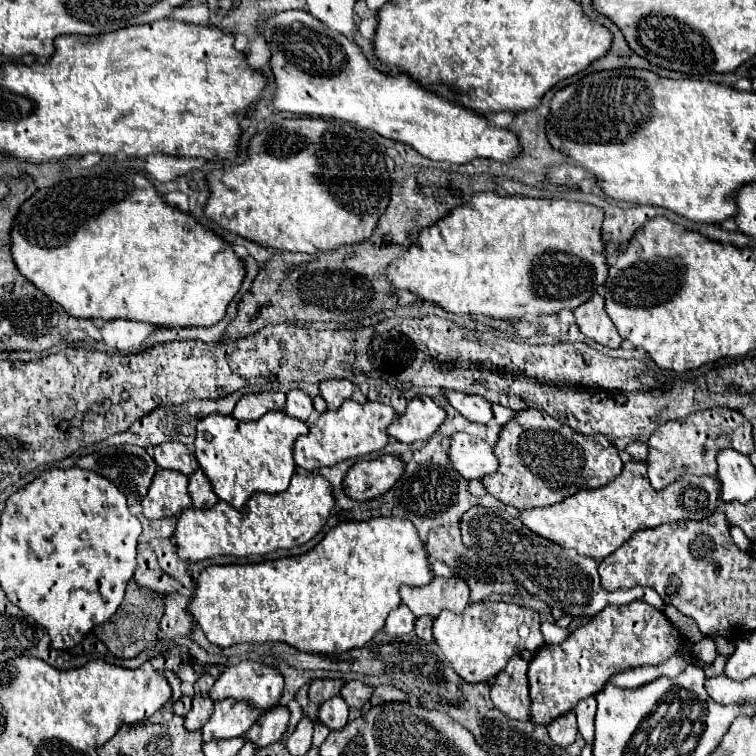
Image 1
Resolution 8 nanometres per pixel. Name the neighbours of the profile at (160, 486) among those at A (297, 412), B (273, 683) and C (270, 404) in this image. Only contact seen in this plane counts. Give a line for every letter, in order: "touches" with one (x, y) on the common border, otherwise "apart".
A: apart
B: apart
C: apart

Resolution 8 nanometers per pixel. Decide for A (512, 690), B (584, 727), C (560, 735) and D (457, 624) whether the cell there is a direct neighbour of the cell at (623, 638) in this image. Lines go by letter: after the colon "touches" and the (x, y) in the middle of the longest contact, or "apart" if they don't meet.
A: touches (528, 692)
B: touches (582, 699)
C: touches (559, 715)
D: touches (539, 647)

